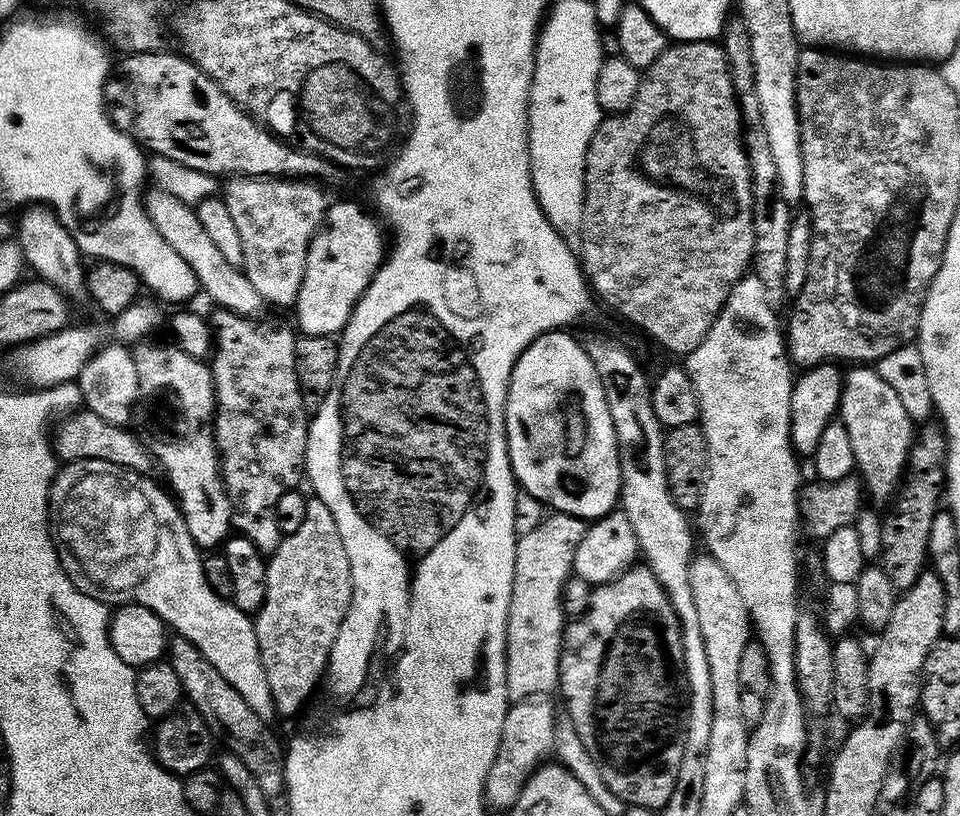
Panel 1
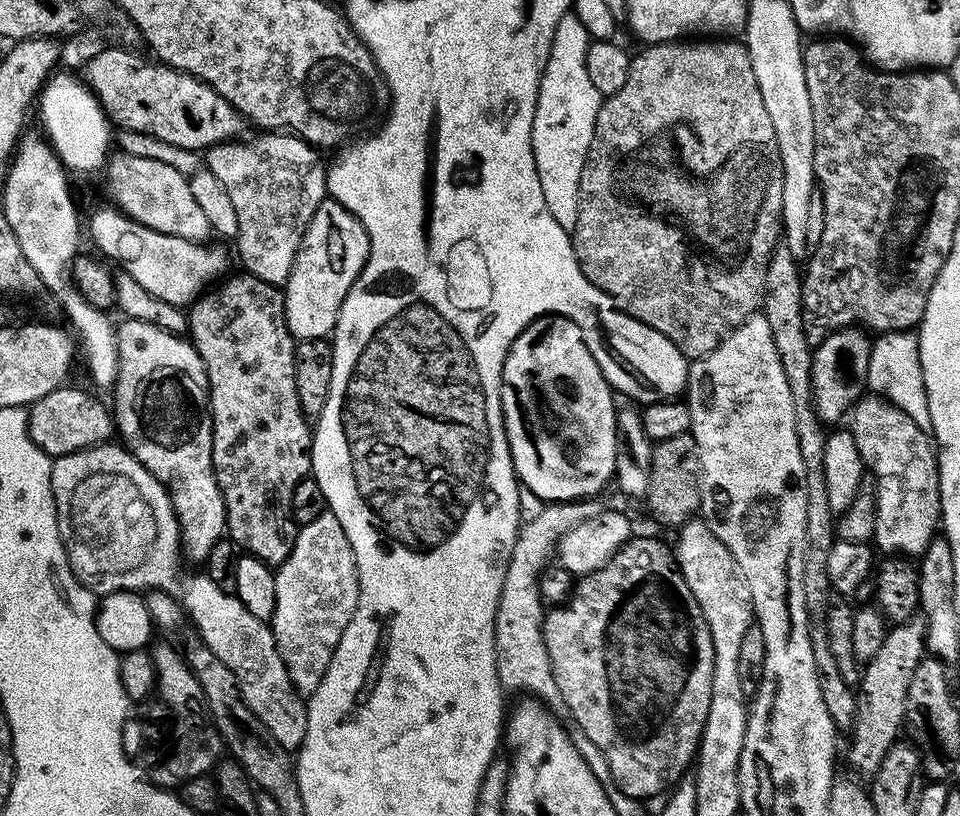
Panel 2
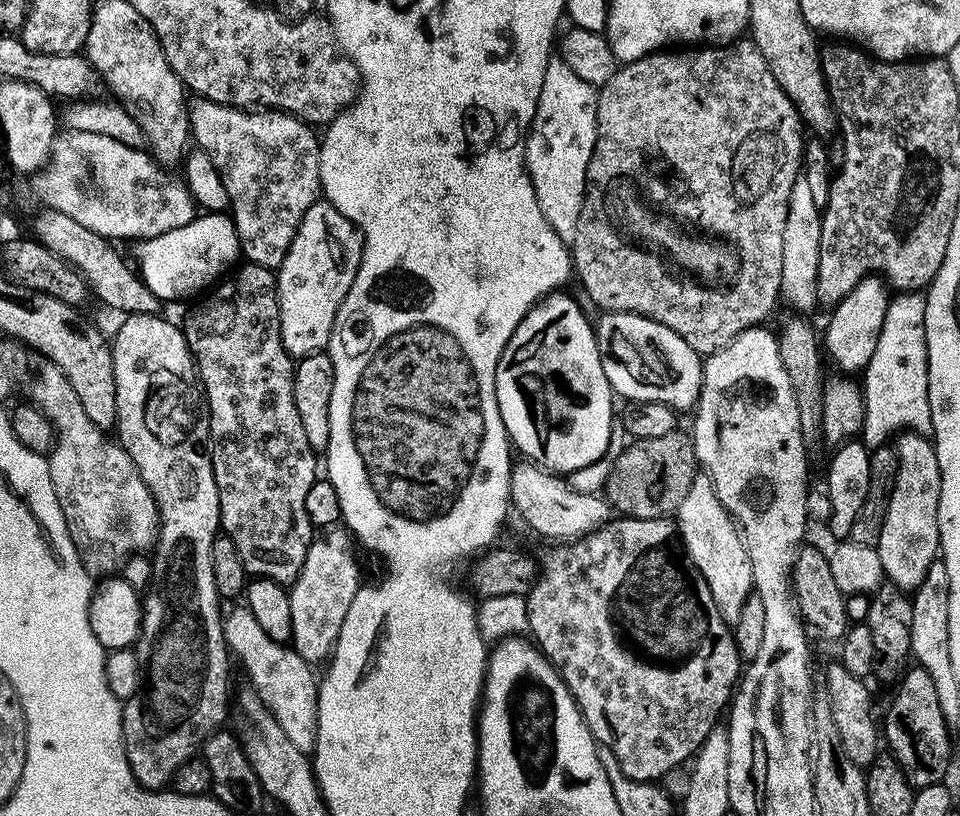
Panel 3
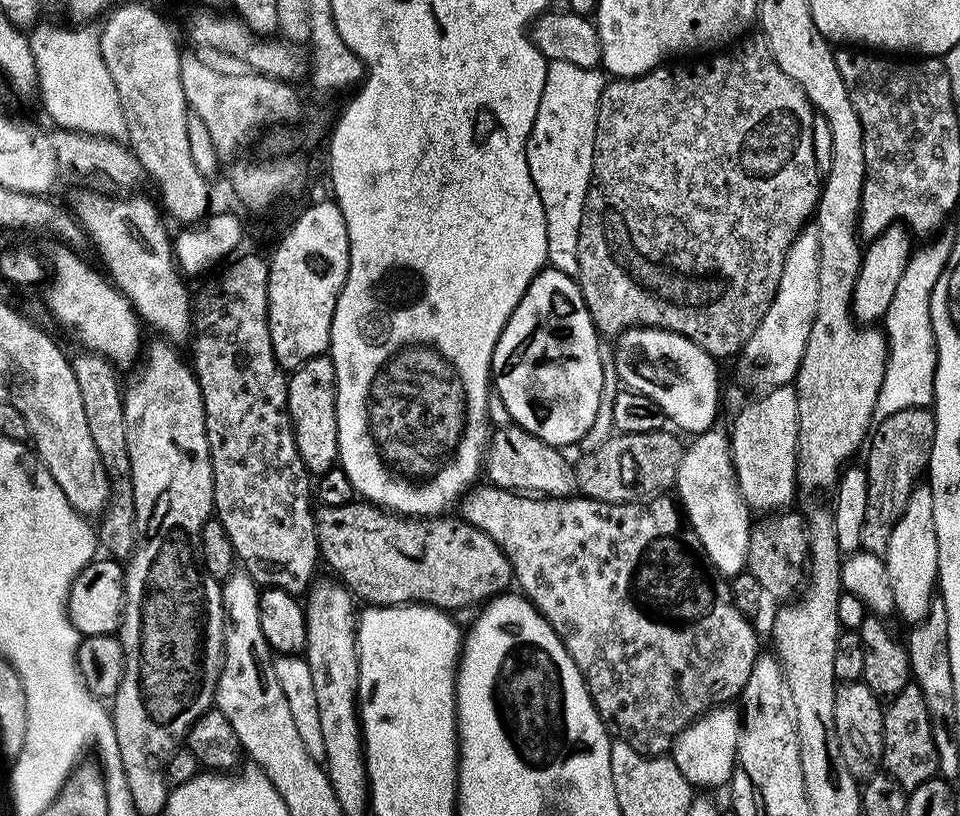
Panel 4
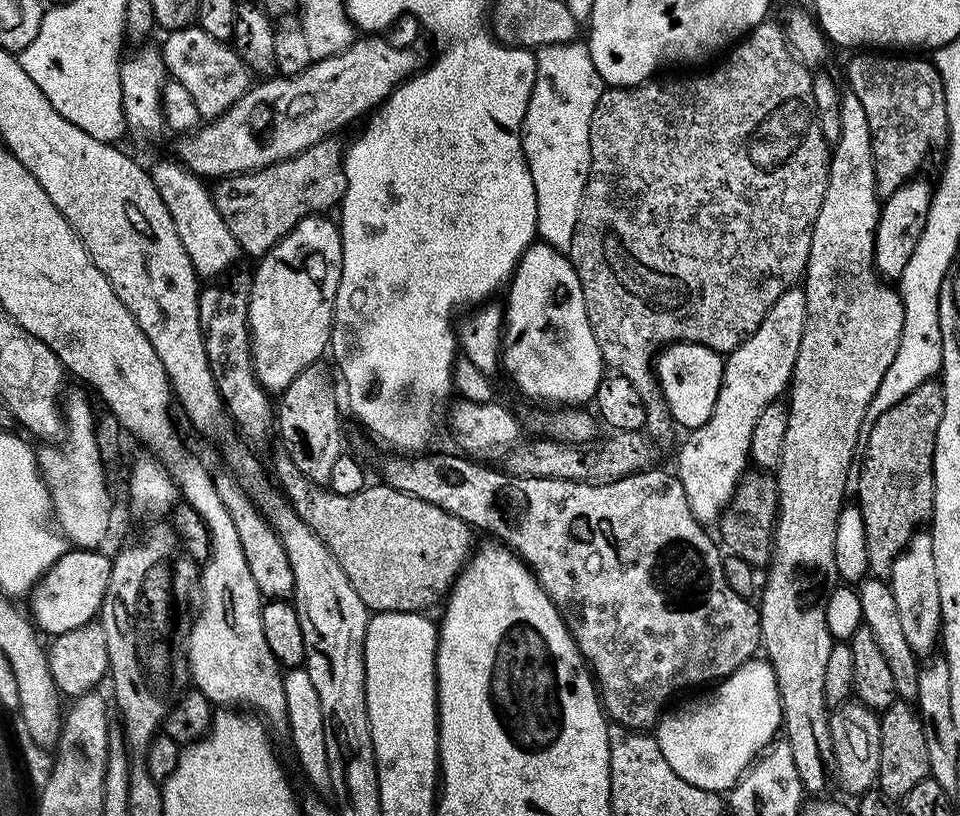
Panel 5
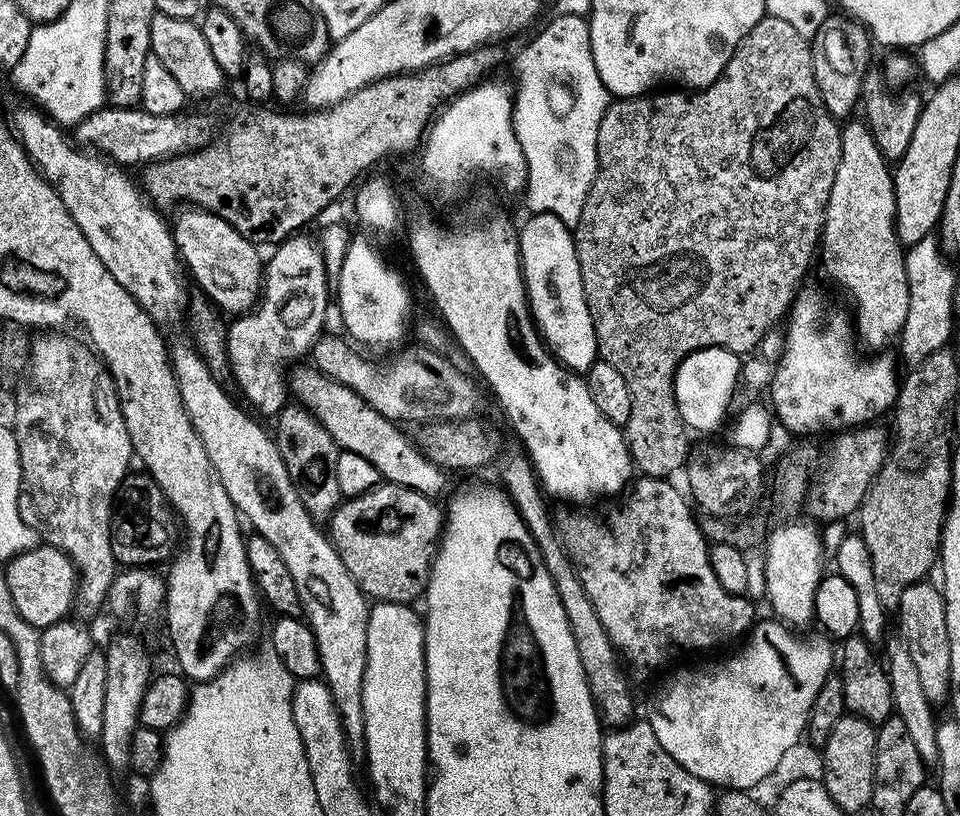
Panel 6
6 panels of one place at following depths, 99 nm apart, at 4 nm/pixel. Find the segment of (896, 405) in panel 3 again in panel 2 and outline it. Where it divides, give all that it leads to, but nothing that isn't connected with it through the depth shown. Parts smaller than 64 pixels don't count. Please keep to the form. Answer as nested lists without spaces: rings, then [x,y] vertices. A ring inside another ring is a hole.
[[[915,331],[881,332],[872,340],[867,387],[875,395],[883,396],[900,410],[910,414],[918,427],[931,429],[930,406],[926,398],[926,382],[920,361],[920,338]]]

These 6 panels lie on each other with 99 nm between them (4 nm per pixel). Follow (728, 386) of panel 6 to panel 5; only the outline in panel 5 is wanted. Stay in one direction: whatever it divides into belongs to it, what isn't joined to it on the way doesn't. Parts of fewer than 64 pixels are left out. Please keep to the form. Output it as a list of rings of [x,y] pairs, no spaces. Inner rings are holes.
[[[670,344],[657,355],[654,361],[656,382],[660,385],[672,419],[684,430],[702,426],[714,410],[718,390],[724,373],[724,360],[715,347],[707,344]]]

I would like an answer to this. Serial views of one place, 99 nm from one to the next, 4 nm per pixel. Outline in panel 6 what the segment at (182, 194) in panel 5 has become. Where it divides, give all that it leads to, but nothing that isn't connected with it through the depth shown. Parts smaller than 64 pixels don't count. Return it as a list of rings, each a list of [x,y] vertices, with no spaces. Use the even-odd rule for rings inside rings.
[[[188,206],[171,225],[172,236],[176,240],[176,250],[180,254],[183,267],[196,279],[196,284],[217,309],[231,314],[244,314],[259,301],[262,295],[264,268],[261,249],[251,244],[234,226],[222,218],[205,212],[199,206]]]

